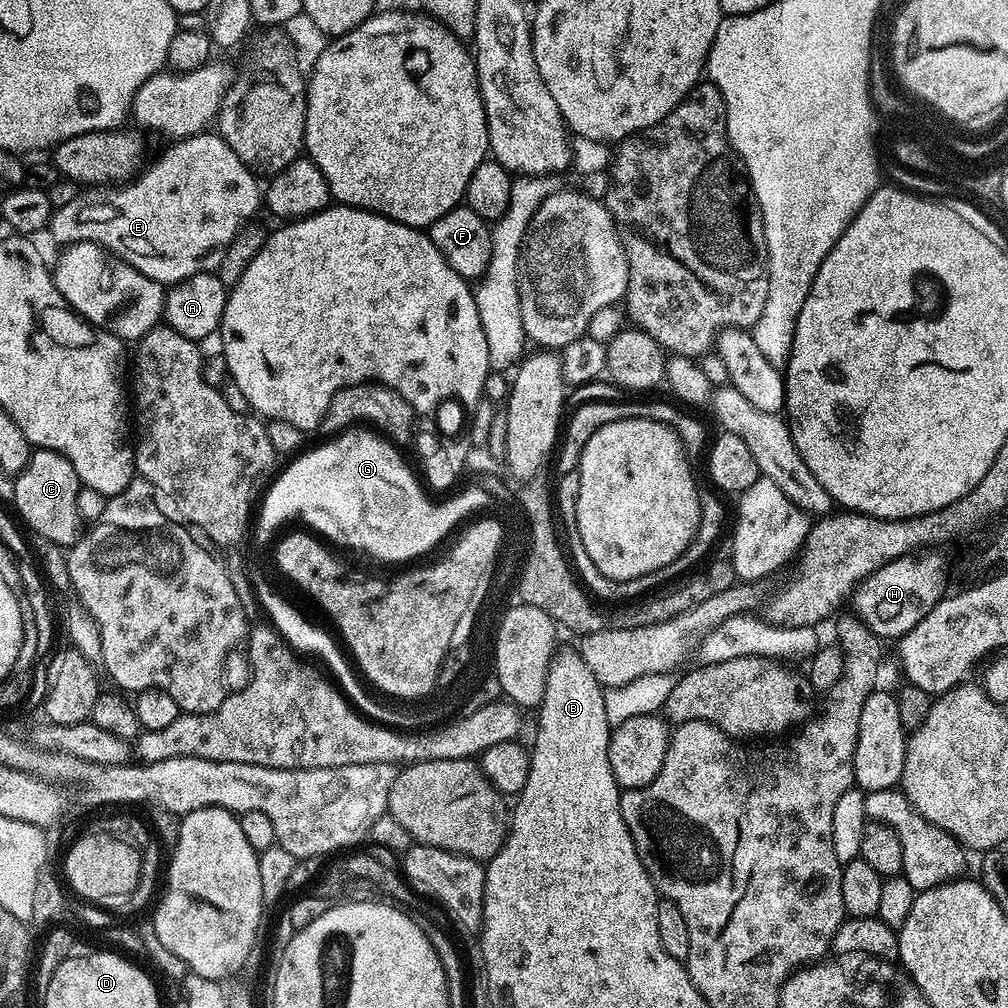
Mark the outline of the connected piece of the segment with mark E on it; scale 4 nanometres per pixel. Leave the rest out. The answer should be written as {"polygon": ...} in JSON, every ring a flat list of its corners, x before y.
{"polygon":[[205,130,198,133,197,136,186,136,177,139,156,161,149,163,131,182,125,183,123,186,92,186,87,190,81,190,74,198,74,202,69,202,67,206,55,209,52,214,52,223,50,225,50,233,54,239,60,243,60,246,69,244,81,244,82,242,90,242,98,244,105,252,113,257,121,256,119,259,123,263,134,266,142,274,146,274,146,278,157,280,158,283,171,286,180,284,186,278,196,276,200,272,215,273,220,267,222,258,226,254,226,250,230,246,230,242,234,238,234,234,238,234,240,227,253,219,252,216,259,208,262,208,262,184,259,184,257,173,253,172,242,162,242,158,238,158,238,154,234,154,234,150,230,150,230,146,225,142,223,136,213,134,211,131]]}

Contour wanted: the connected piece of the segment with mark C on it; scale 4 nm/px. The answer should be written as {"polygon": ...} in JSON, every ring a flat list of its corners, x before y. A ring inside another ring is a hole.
{"polygon":[[45,448,33,451,28,459,28,465,24,467,19,476,15,477,12,488,12,496,16,499,16,508,20,511,19,519,29,524,42,539,48,540,49,545,59,546,67,550,80,539,82,527,80,528,80,492,82,485,74,466,62,454,51,452]]}

